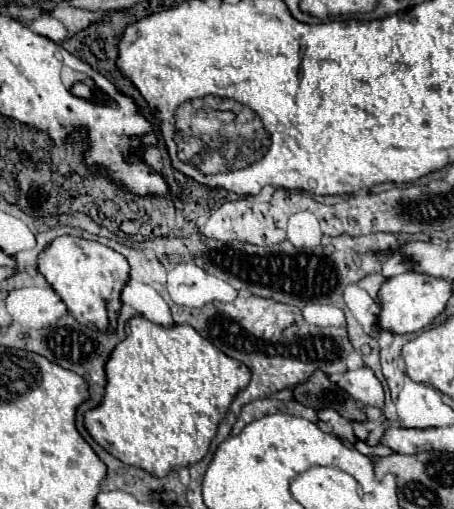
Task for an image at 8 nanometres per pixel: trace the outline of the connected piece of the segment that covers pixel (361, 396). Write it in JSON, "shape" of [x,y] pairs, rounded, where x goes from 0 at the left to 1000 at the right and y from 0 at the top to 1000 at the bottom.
{"shape":[[[797,721],[784,729],[762,729],[744,749],[744,760],[775,776],[797,796],[828,796],[841,804],[846,796],[846,768],[819,725]]]}

